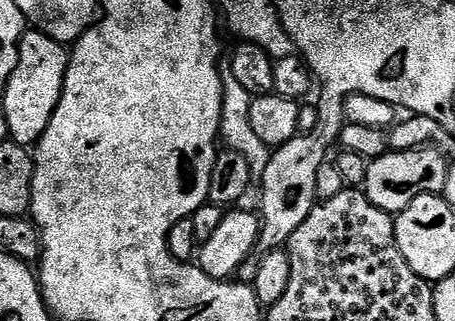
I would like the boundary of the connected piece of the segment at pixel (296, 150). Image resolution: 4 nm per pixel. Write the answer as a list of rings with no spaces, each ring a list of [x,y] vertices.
[[[320,124],[313,128],[313,132],[302,136],[296,136],[293,140],[289,140],[284,146],[278,147],[272,153],[261,177],[263,183],[263,214],[261,213],[261,225],[259,228],[259,245],[260,251],[278,250],[286,247],[287,241],[293,236],[293,232],[297,232],[297,228],[301,228],[301,224],[305,224],[305,216],[309,216],[309,212],[315,207],[317,192],[317,168],[321,168],[323,162],[328,161],[329,154],[327,149],[330,148],[331,142],[336,141],[336,127]]]

